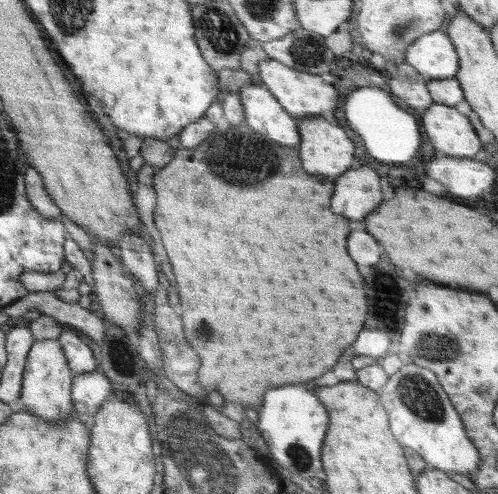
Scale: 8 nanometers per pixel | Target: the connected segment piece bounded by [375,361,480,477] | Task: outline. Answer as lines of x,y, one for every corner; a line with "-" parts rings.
407,361
375,392
387,410
392,434
398,438
401,446
408,446
424,459
429,468
468,477
478,472
480,453
466,437
458,411
430,370

